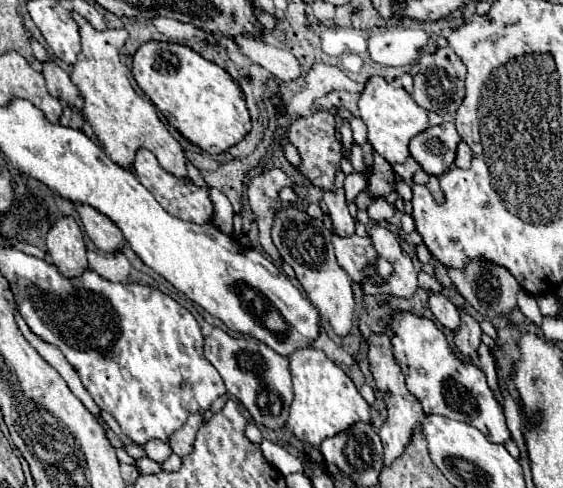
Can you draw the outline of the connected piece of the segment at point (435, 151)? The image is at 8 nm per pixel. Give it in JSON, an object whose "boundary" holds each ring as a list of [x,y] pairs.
{"boundary":[[[445,121],[439,127],[429,127],[415,135],[409,143],[409,151],[427,175],[439,177],[455,163],[455,147],[459,143],[461,137],[455,129],[455,121]]]}

